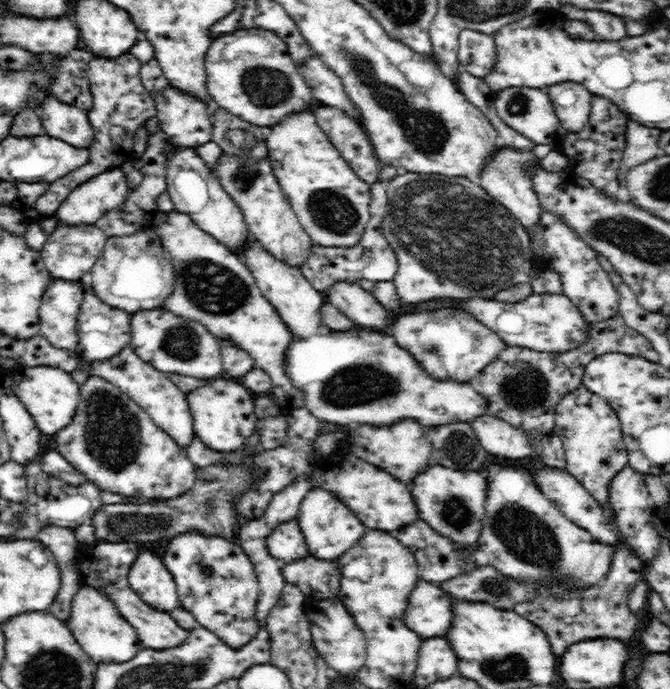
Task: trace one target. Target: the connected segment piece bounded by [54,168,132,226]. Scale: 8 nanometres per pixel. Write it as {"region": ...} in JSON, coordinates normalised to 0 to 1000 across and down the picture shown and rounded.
{"region":[[[182,245],[151,250],[115,270],[81,315],[100,328],[140,327],[158,308],[176,302],[196,277]]]}

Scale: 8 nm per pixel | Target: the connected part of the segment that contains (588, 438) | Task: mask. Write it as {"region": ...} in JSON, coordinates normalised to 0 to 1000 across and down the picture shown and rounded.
{"region":[[[867,556],[863,563],[848,569],[830,589],[827,621],[821,630],[830,631],[840,644],[845,678],[878,716],[896,729],[901,745],[915,752],[915,740],[906,729],[909,700],[931,676],[939,676],[937,657],[930,640],[928,618],[922,601],[904,583],[903,578],[879,569]]]}

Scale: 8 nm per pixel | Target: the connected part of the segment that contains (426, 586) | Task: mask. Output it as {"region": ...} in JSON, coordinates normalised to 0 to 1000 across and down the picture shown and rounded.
{"region":[[[627,842],[613,865],[607,885],[603,885],[604,906],[613,914],[621,916],[633,929],[664,923],[675,909],[675,900],[678,900],[678,885],[675,885],[678,868],[669,859],[663,859],[660,853],[645,851],[642,845],[633,845],[633,842]]]}

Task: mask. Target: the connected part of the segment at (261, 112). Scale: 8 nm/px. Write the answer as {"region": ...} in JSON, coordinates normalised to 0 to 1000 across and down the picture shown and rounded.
{"region":[[[393,41],[351,44],[328,51],[316,60],[304,84],[309,107],[307,131],[319,155],[340,160],[348,168],[382,183],[409,183],[430,171],[431,167],[451,165],[466,157],[464,128],[455,116],[445,94],[430,75],[430,65],[412,48]]]}

